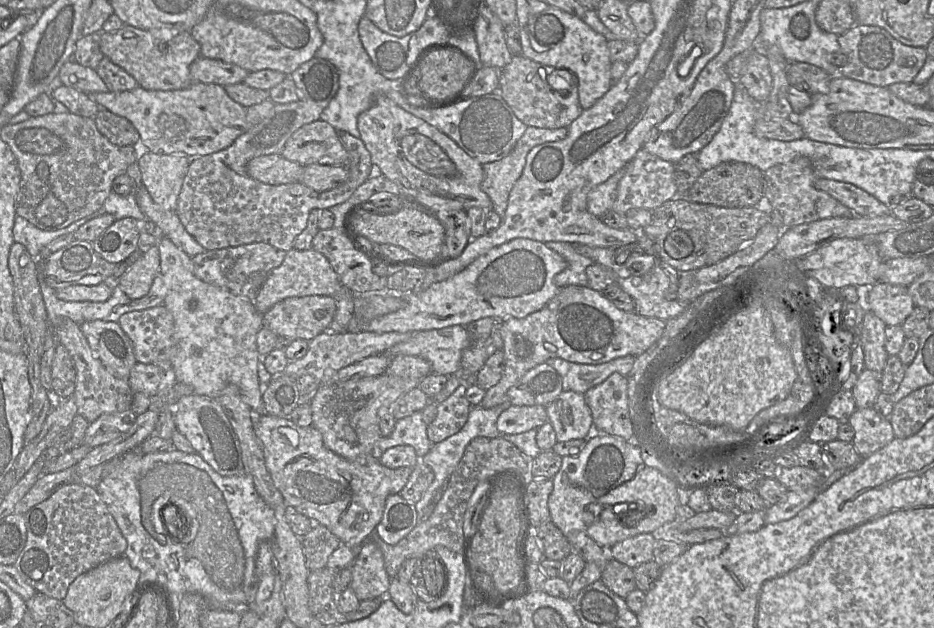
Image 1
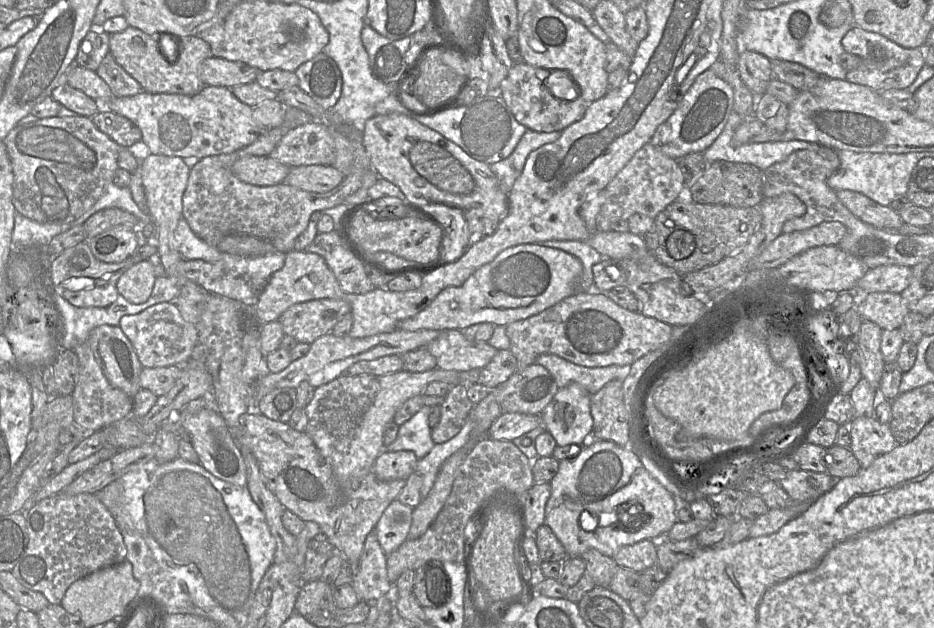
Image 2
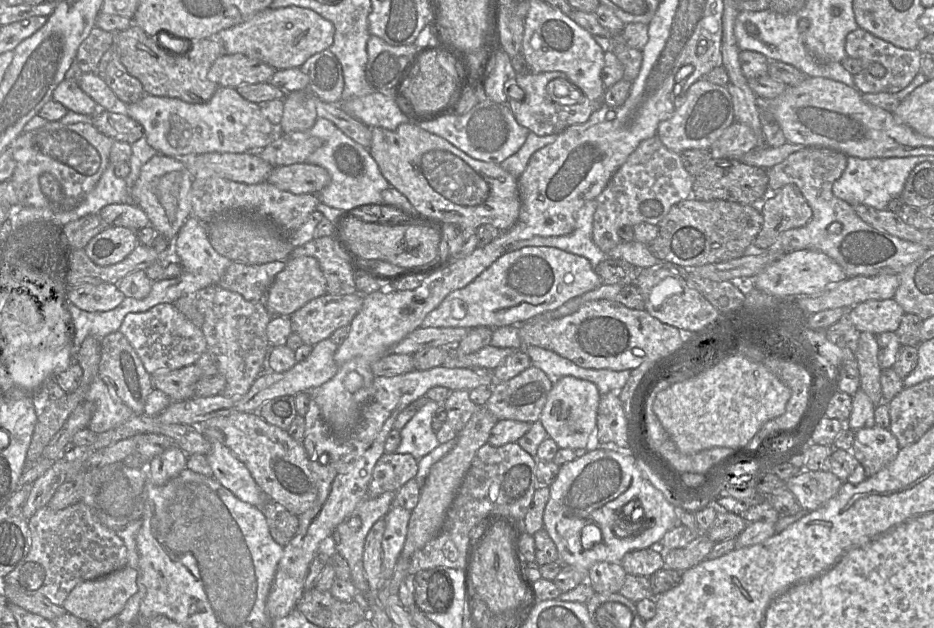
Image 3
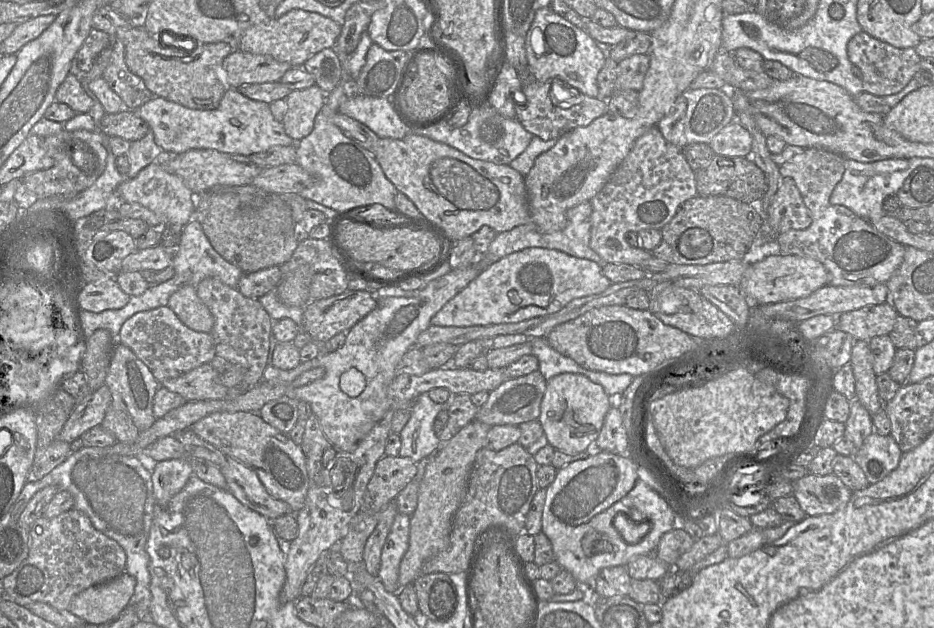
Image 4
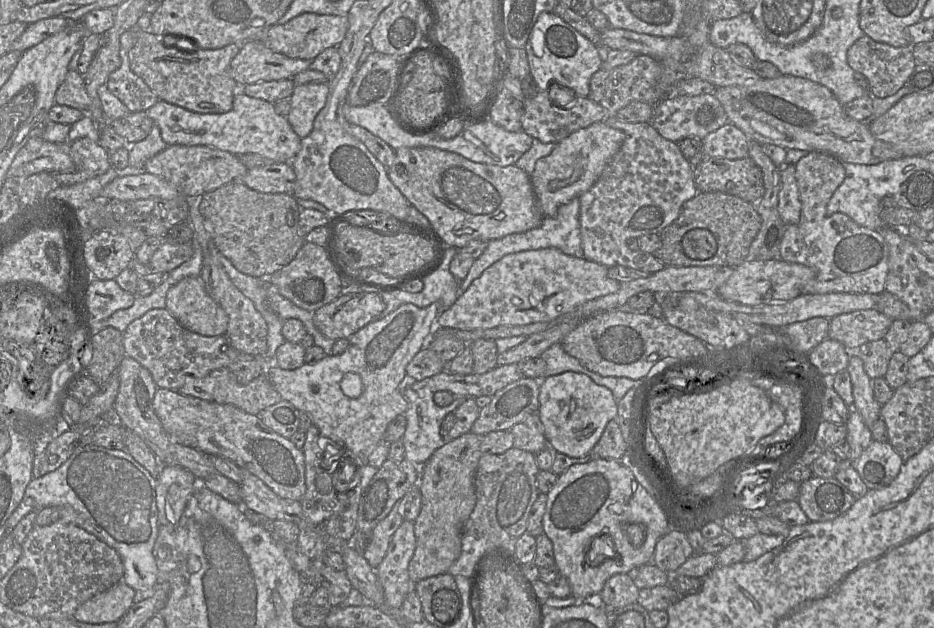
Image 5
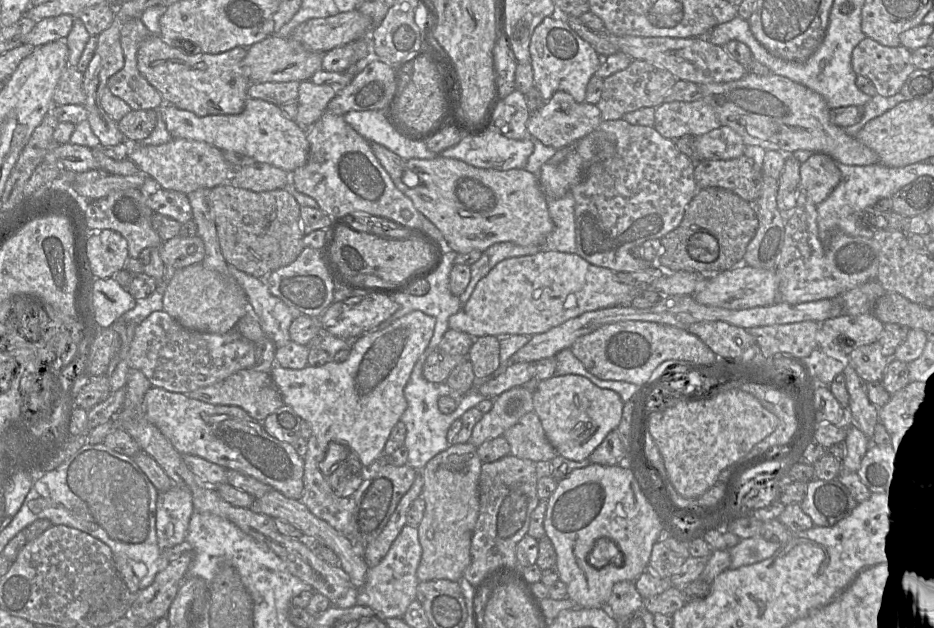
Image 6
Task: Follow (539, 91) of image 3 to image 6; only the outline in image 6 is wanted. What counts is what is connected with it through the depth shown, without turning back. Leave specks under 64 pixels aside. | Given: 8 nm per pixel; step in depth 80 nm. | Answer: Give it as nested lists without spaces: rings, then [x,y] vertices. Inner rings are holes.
[[[557,91],[540,110],[530,113],[527,129],[531,136],[537,138],[545,146],[560,149],[595,131],[601,121],[601,112],[597,105],[585,101],[577,103],[569,93]]]

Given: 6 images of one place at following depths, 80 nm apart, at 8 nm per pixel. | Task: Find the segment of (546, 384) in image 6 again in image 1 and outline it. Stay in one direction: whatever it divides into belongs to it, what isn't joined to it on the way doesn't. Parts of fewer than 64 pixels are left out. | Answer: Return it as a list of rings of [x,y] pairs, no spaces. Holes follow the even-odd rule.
[[[562,391],[546,406],[546,412],[558,442],[584,439],[593,425],[584,394],[574,391]]]

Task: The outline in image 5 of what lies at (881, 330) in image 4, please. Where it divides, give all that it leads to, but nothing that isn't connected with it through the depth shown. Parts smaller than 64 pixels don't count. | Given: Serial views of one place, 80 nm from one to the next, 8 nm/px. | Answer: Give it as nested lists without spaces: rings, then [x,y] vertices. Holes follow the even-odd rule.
[[[875,308],[844,313],[830,319],[828,338],[855,352],[868,342],[884,339],[892,321]]]

